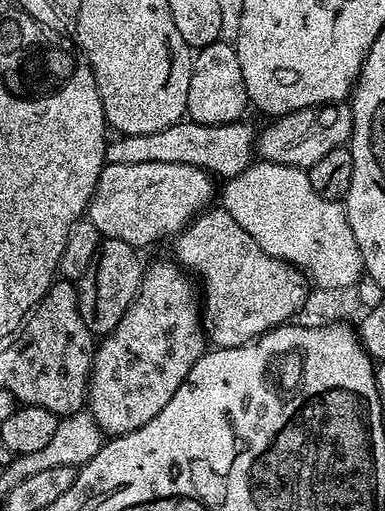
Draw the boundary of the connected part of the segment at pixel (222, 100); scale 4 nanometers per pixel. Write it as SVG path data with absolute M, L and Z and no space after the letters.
M219 38L215 44L197 49L194 56L192 82L188 82L188 106L186 116L195 124L231 124L247 114L248 101L244 74L240 74L240 62L233 43Z

